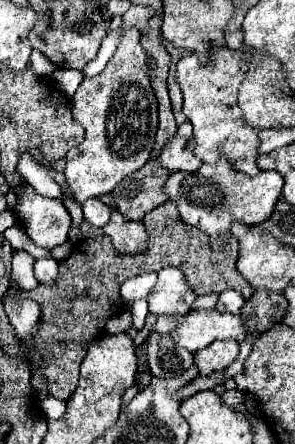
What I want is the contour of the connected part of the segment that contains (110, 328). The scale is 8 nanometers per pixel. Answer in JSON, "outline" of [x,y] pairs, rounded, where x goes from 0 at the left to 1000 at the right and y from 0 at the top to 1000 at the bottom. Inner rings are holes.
{"outline":[[[417,700],[410,709],[383,714],[369,727],[363,727],[363,750],[417,750],[424,741],[444,736],[444,705],[437,700]]]}

